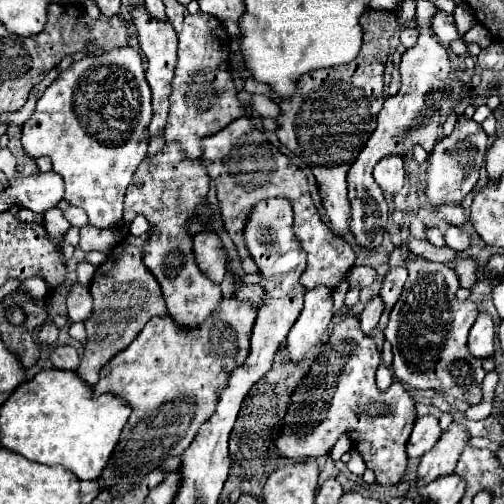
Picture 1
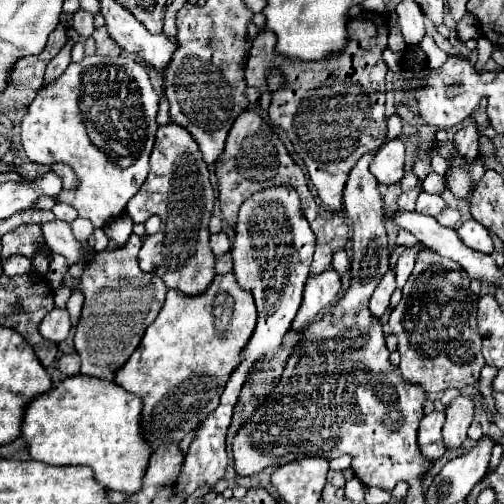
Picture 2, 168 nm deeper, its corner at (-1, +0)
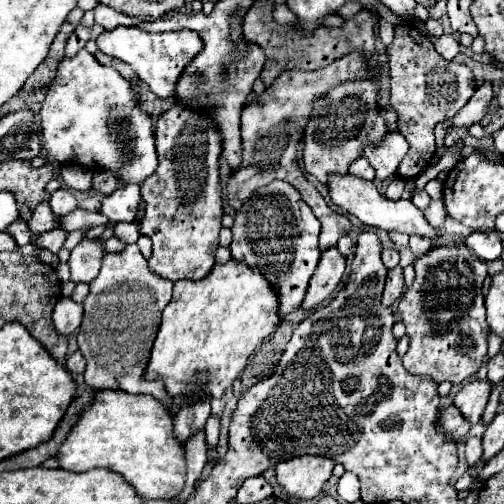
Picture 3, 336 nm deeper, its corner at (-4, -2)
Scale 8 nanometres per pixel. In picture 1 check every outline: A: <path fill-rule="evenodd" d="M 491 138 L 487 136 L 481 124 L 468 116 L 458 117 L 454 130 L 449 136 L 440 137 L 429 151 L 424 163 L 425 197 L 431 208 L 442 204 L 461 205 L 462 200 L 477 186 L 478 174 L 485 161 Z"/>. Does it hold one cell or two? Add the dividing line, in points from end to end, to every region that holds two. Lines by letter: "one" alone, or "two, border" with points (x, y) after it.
A: one

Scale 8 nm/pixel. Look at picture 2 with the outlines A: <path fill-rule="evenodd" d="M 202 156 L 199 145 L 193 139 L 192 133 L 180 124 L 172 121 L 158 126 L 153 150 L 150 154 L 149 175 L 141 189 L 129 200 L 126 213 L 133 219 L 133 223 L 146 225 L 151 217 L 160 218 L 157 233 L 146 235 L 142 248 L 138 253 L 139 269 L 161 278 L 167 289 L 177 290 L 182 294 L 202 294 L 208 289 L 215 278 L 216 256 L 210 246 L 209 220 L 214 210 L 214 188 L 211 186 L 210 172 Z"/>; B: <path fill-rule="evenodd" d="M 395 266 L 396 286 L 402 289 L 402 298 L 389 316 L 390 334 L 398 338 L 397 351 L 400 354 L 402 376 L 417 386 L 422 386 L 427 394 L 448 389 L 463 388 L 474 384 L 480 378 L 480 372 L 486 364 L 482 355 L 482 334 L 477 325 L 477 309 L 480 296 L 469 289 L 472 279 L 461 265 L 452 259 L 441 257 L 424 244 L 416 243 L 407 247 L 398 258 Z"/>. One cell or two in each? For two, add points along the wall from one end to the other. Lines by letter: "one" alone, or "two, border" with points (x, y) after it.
A: one
B: two, border (426, 248), (416, 256), (412, 270), (402, 289)

